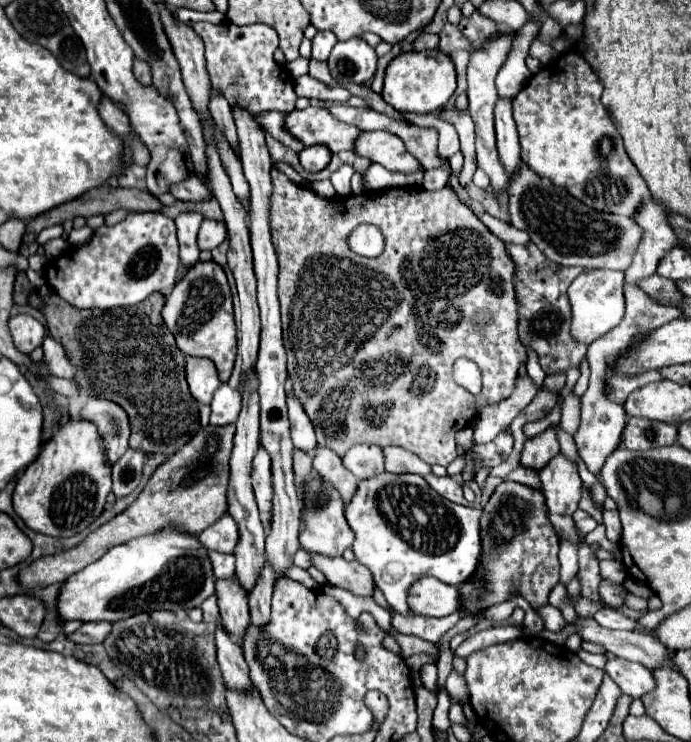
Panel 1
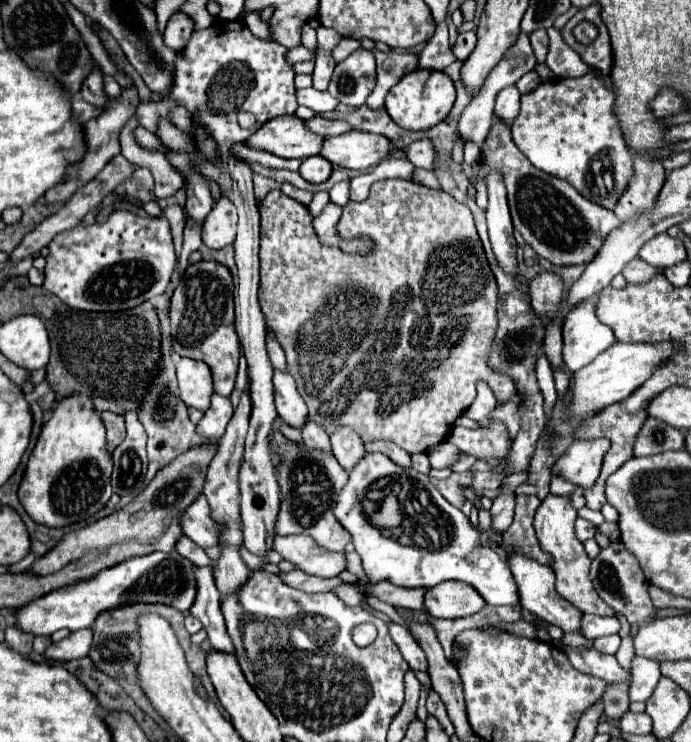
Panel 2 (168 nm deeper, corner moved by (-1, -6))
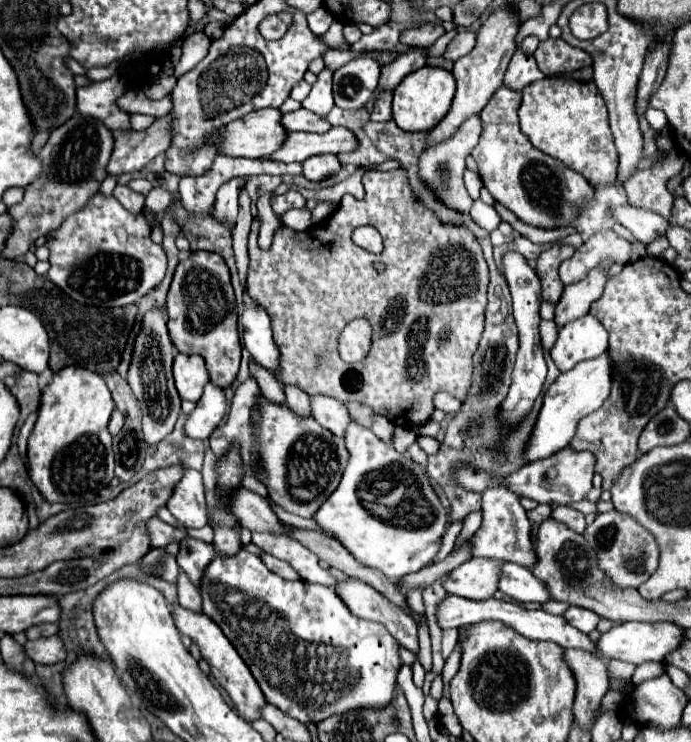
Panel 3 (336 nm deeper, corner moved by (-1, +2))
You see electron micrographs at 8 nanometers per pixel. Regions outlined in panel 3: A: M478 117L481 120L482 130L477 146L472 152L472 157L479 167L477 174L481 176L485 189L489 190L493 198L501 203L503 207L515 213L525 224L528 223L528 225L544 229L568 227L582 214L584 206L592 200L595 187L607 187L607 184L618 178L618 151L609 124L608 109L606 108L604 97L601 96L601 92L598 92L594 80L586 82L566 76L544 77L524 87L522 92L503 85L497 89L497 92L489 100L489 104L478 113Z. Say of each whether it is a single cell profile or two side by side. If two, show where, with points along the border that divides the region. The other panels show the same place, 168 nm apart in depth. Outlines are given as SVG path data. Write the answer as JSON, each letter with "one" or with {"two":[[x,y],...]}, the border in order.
{"A":{"two":[[522,92],[521,102],[517,110],[519,129],[535,147],[580,172],[594,187]]}}

